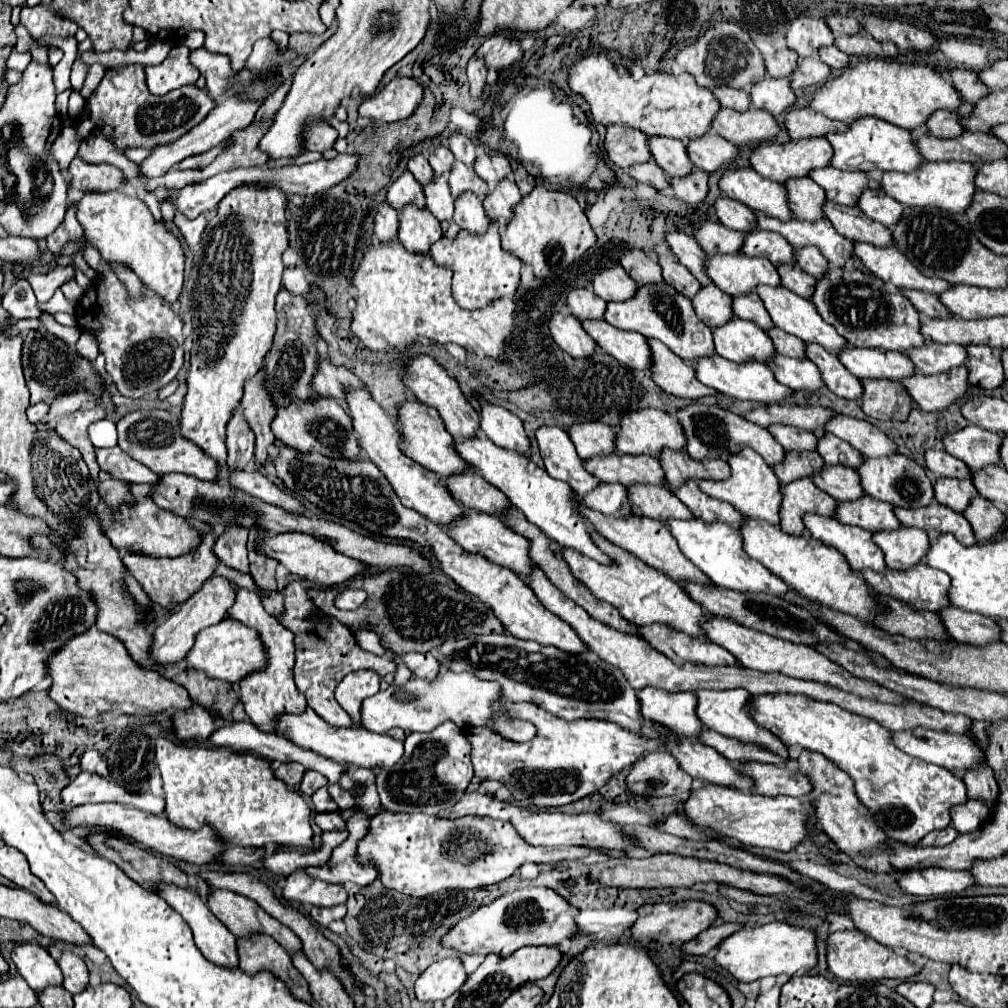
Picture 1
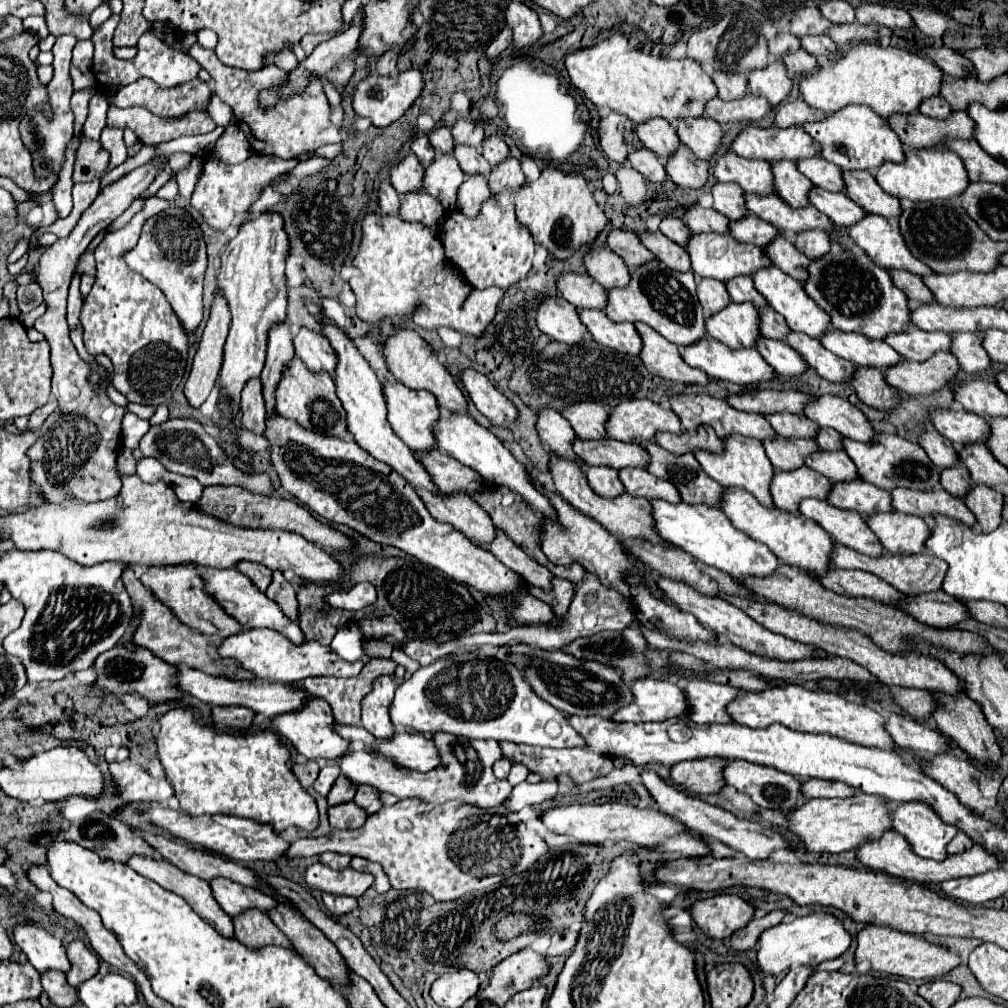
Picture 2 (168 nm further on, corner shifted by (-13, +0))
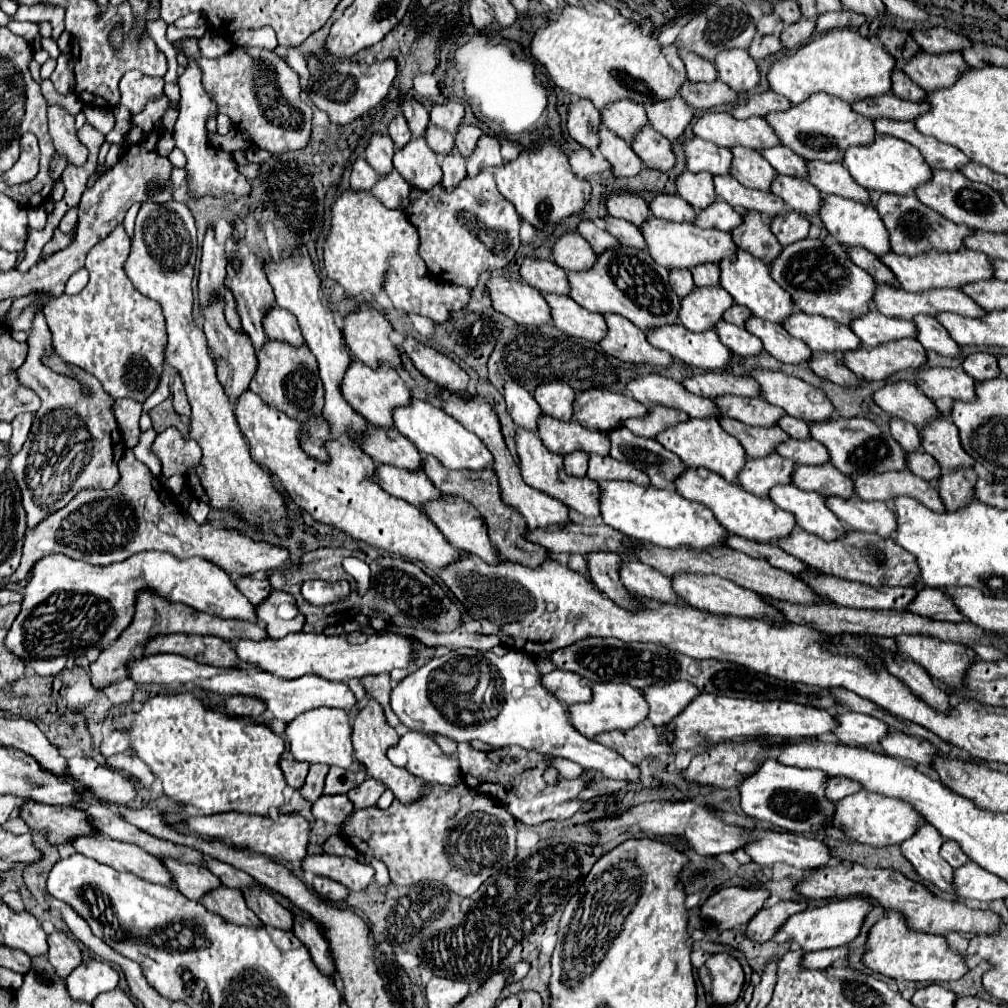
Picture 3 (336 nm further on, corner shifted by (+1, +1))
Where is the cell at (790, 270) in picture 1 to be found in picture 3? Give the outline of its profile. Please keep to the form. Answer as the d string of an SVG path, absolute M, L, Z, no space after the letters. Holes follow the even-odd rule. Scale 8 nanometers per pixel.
M745 213L743 223L731 231L733 241L767 265L781 253L781 243L773 237L769 225L763 221L761 213Z

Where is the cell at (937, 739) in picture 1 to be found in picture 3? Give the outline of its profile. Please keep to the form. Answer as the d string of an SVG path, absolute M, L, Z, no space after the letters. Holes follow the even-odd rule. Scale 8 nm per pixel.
M843 711L835 717L837 729L833 733L847 745L879 745L879 741L887 735L887 725L871 715Z

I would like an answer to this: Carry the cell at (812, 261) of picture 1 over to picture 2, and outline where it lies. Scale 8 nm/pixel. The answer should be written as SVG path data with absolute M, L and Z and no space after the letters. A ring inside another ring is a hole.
M809 230L809 232L801 232L797 234L795 246L809 258L821 258L823 254L829 254L831 248L831 238L827 234L823 234L823 230Z

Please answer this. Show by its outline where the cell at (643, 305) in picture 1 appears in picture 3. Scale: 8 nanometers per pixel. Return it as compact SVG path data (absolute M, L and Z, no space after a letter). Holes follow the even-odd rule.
M615 245L597 255L593 269L567 273L569 277L569 297L581 307L595 313L617 313L635 323L639 329L647 331L649 327L677 323L679 313L679 295L673 293L669 285L669 271L657 265L647 249L633 249Z

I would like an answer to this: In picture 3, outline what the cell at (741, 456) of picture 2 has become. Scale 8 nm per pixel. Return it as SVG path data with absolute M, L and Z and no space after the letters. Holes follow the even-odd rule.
M705 417L705 419L689 419L681 425L673 425L661 431L655 437L665 449L673 451L687 467L705 467L713 473L719 473L727 481L737 481L741 467L745 465L745 451L737 445L737 439L721 429L719 419Z

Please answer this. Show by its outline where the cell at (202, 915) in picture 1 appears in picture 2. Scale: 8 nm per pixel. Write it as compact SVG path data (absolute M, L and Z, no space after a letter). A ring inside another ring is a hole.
M133 856L129 862L127 862L135 872L139 872L141 876L145 876L145 878L149 878L149 880L153 880L153 882L157 882L159 886L163 886L163 888L167 888L169 892L175 892L177 896L181 896L181 898L185 898L187 902L189 902L189 906L209 924L209 926L213 926L219 934L223 934L225 938L233 938L235 936L235 932L233 932L233 920L231 920L231 916L229 914L225 914L223 912L223 908L215 902L215 898L213 898L213 894L211 894L211 888L209 888L209 884L207 882L203 882L201 878L197 878L197 876L191 876L191 874L185 874L183 870L177 870L177 866L173 866L171 862L167 862L167 860L163 860L163 858L159 858L159 860L153 860L153 858L143 858L143 856Z

